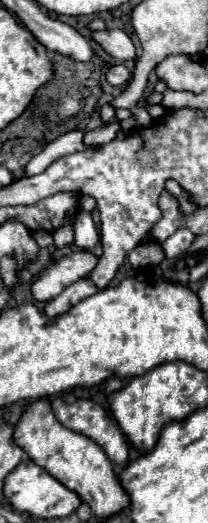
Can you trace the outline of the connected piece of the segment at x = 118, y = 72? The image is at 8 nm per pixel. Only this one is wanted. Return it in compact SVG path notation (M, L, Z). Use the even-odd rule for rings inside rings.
M114 65L106 73L108 83L110 85L120 85L120 87L124 87L130 81L130 77L132 77L132 73L126 69L126 65Z

